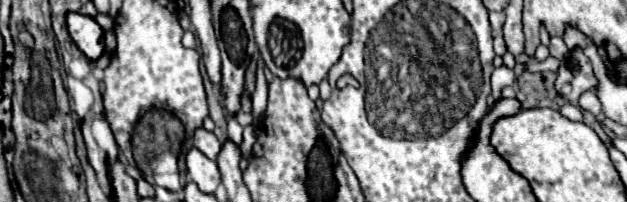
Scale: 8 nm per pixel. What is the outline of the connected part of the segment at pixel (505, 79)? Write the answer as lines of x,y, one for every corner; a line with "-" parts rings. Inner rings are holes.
504,65
498,67
498,69
494,69
494,73
492,73
492,101
500,99
502,87
512,85
514,81
516,81
516,75
514,75
512,69
508,69
508,67
504,67

